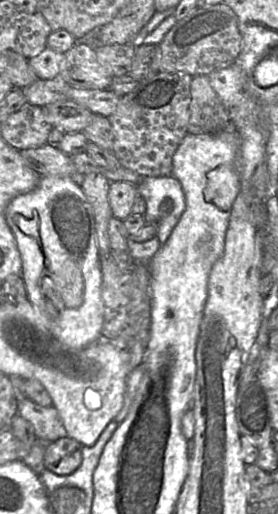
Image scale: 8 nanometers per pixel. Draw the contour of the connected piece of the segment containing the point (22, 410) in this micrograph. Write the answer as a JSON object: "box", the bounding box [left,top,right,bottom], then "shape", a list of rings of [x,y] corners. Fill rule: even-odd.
{"box":[18,397,67,442],"shape":[[[27,397],[18,402],[18,413],[32,424],[38,439],[52,442],[67,437],[64,424],[53,405],[40,406]]]}

